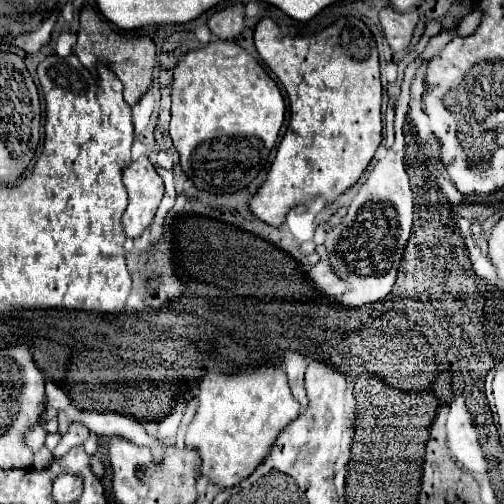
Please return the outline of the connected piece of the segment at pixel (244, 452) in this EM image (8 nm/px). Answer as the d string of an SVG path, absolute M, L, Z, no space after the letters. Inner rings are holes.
M266 364L240 376L204 376L198 388L198 410L186 430L184 446L200 454L198 474L226 490L256 470L278 434L298 416L300 404L292 398L280 364Z

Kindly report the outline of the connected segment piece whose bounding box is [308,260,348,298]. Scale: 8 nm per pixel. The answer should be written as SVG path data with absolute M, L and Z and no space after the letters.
M320 260L316 266L312 266L312 272L308 274L312 278L312 282L316 284L316 288L326 296L326 298L334 298L334 296L342 296L344 292L348 292L348 284L344 284L336 272L332 272L332 264L328 264L328 260Z

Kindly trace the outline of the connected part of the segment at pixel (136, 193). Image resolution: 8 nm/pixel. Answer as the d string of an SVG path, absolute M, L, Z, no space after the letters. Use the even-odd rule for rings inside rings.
M142 156L124 170L124 184L130 204L124 212L122 224L128 238L138 238L150 228L154 220L154 214L164 196L164 182L154 164Z

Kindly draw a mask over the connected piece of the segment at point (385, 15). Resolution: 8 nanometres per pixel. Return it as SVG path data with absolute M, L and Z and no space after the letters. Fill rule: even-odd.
M392 6L380 10L380 24L389 46L394 52L406 50L419 22L418 12L396 12Z

